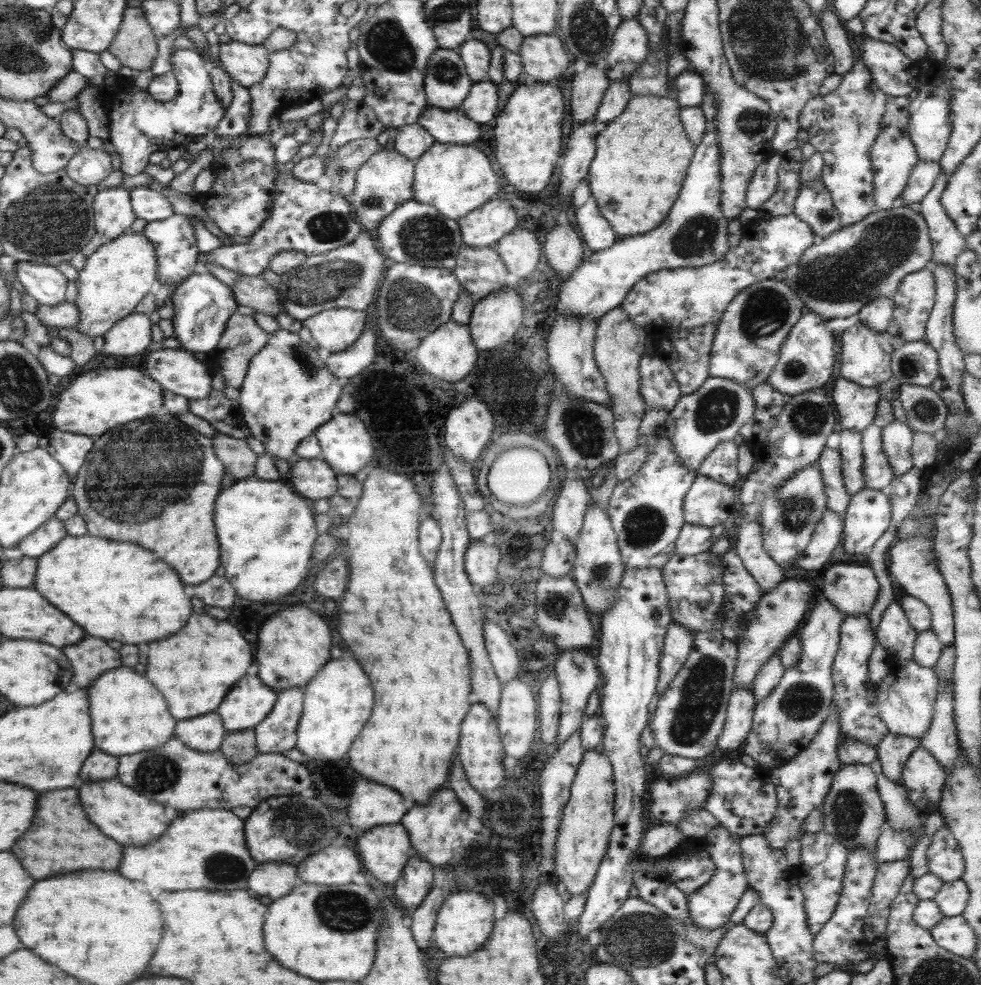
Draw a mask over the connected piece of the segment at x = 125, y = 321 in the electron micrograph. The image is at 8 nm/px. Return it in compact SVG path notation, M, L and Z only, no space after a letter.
M134 310L106 332L101 352L113 354L114 358L143 353L153 342L152 324L148 315Z

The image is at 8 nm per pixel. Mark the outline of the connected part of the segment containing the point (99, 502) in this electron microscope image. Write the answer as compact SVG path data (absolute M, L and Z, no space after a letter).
M162 410L156 415L118 425L94 438L92 450L72 482L71 495L78 506L77 514L86 521L88 534L118 542L136 542L150 548L160 560L168 562L186 584L198 584L214 576L214 570L220 566L214 502L225 474L222 461L212 449L212 439Z

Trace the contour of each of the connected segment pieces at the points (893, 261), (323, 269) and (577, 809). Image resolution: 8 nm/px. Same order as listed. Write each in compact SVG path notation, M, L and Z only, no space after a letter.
M896 204L886 210L876 210L874 213L864 217L860 222L842 227L836 232L829 234L821 239L818 239L813 245L810 245L808 249L804 250L804 253L800 255L797 263L790 264L781 274L781 282L790 288L797 295L797 298L802 302L804 310L811 311L814 315L817 315L820 319L830 320L835 318L848 318L859 314L860 310L865 307L866 304L873 302L876 298L892 298L896 293L900 282L908 275L918 270L923 270L928 263L932 261L932 244L934 243L930 239L928 234L929 228L927 227L924 217L919 213L918 209L913 209L911 206L904 207Z
M362 229L351 243L317 254L311 258L310 264L280 275L282 282L276 290L284 312L300 322L324 310L342 308L362 311L374 300L378 283L382 282L393 263L380 251L374 232Z
M585 751L573 781L570 797L564 805L563 816L557 829L555 872L558 882L570 893L570 901L582 896L592 887L596 872L608 850L614 823L615 784L610 760L597 751Z

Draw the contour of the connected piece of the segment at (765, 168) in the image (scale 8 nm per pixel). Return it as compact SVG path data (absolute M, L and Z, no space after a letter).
M774 153L770 158L760 163L754 171L754 176L746 191L748 207L759 210L778 187L778 167L782 160L782 153Z

